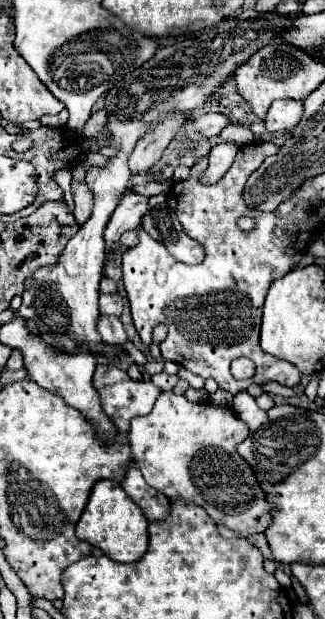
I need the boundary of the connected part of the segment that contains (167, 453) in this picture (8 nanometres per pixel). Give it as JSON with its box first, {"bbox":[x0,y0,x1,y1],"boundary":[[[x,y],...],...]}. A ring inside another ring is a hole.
{"bbox":[127,391,269,537],"boundary":[[[165,391],[159,395],[153,411],[143,417],[133,417],[127,433],[133,461],[139,465],[145,481],[167,495],[173,501],[189,501],[203,507],[217,525],[225,525],[247,537],[251,533],[263,533],[269,525],[269,505],[251,471],[251,467],[237,455],[235,445],[245,439],[247,427],[227,407],[215,407],[211,403],[189,403],[183,395]]]}

